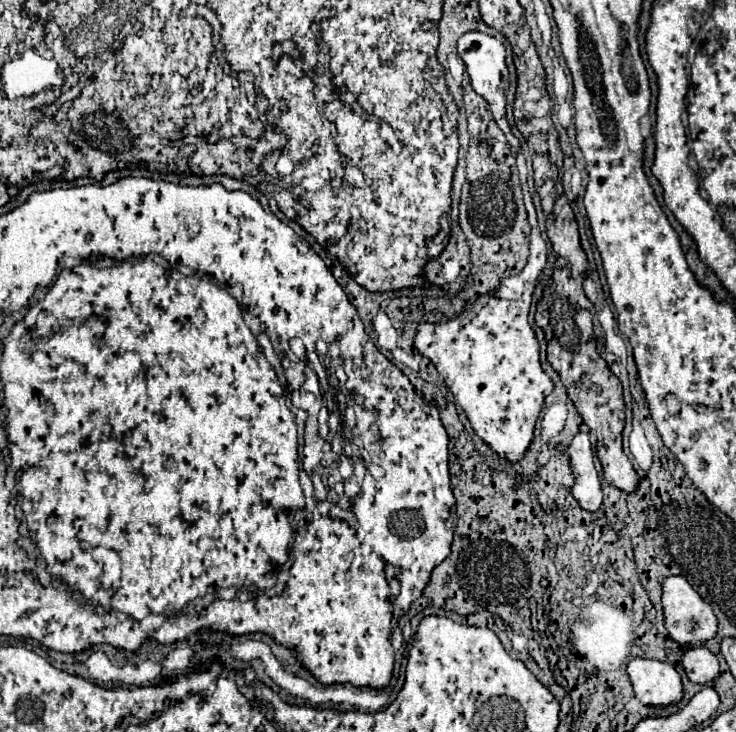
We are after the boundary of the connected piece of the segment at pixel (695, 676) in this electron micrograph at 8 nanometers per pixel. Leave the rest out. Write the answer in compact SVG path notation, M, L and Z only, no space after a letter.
M696 644L684 652L682 666L694 684L710 684L720 672L718 658L702 644Z

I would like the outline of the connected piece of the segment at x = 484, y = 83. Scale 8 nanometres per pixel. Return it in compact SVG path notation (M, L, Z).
M466 32L460 36L458 40L458 54L462 56L464 64L466 64L466 70L468 70L468 76L470 76L470 84L474 88L476 94L480 94L488 104L490 104L490 110L492 110L492 116L496 120L496 124L500 126L500 130L506 134L506 140L512 148L512 152L516 154L516 164L518 164L518 172L520 172L520 182L522 182L522 188L526 192L526 198L528 198L528 188L526 188L526 160L524 156L520 154L520 142L518 138L512 134L510 126L508 126L508 120L506 120L506 90L508 90L508 68L506 68L506 48L500 40L484 34L484 32Z

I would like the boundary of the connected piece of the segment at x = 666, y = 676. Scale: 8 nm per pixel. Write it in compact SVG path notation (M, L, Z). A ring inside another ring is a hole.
M632 658L628 662L628 676L636 698L644 706L668 706L682 698L680 674L670 662Z

